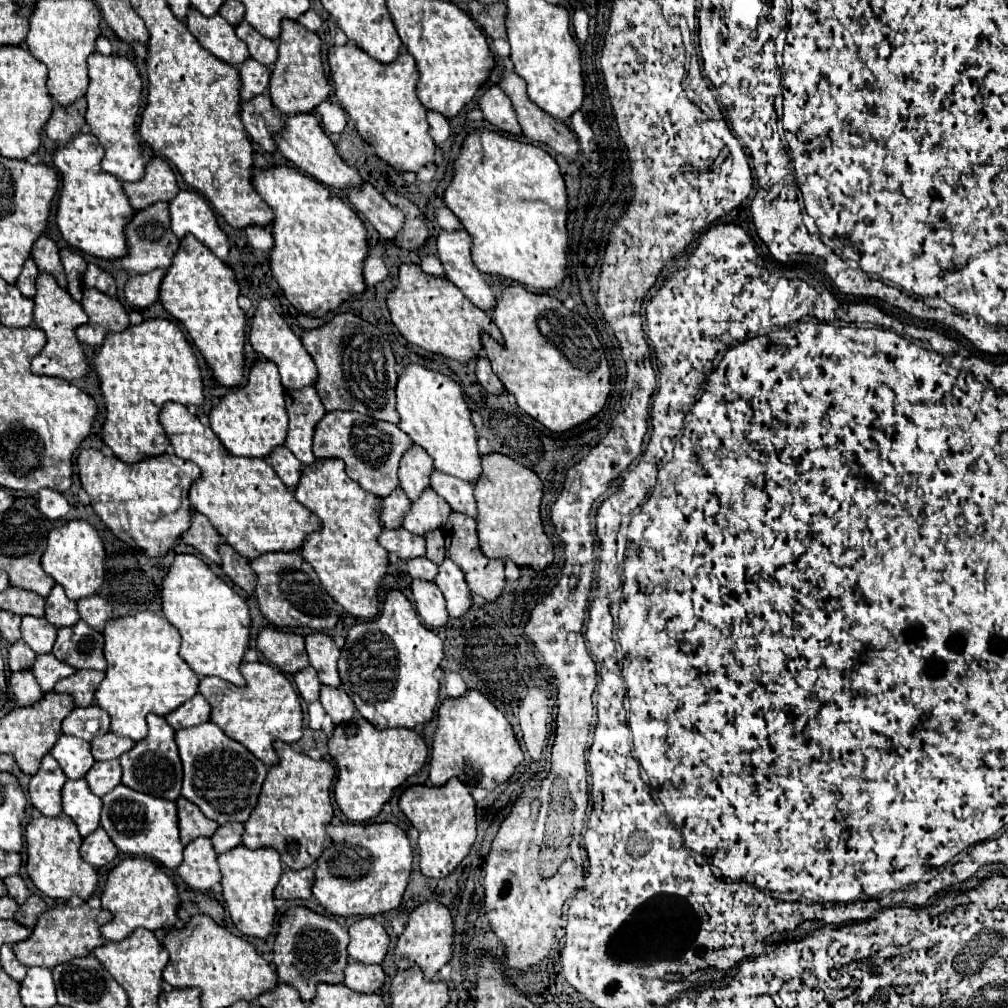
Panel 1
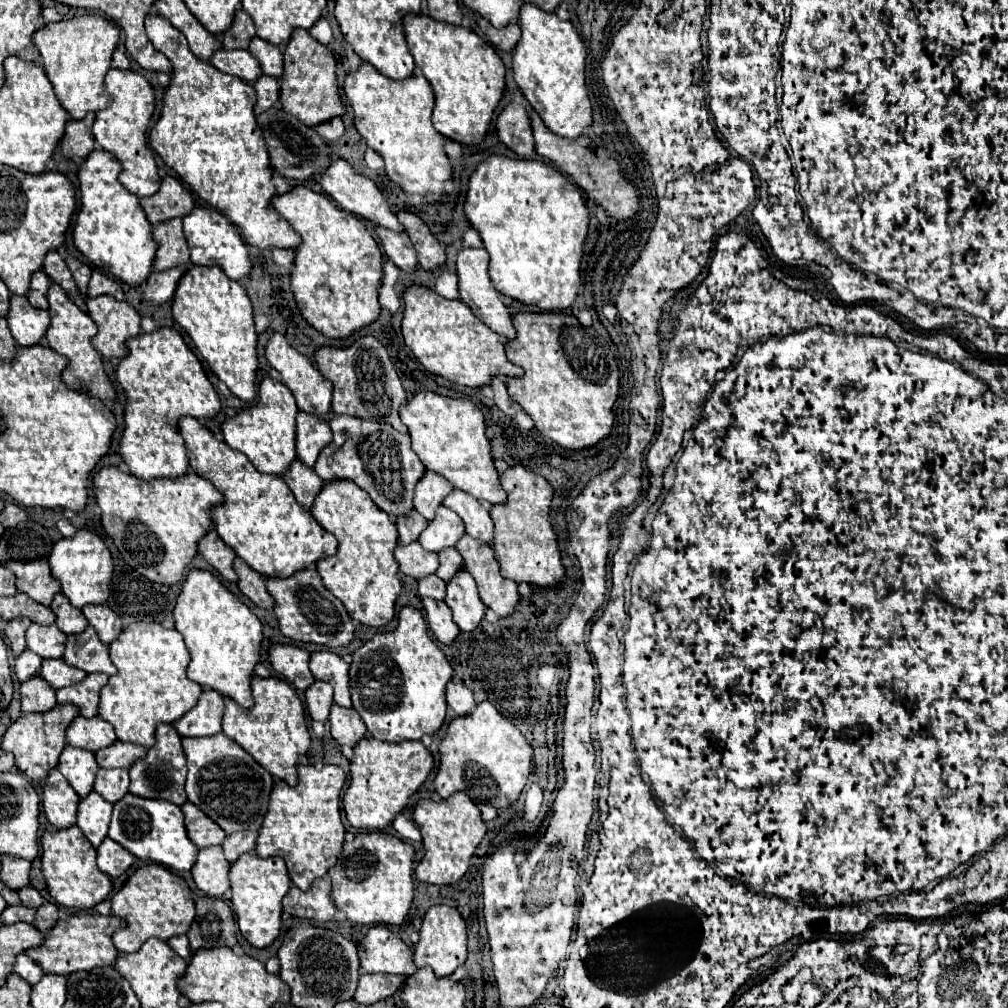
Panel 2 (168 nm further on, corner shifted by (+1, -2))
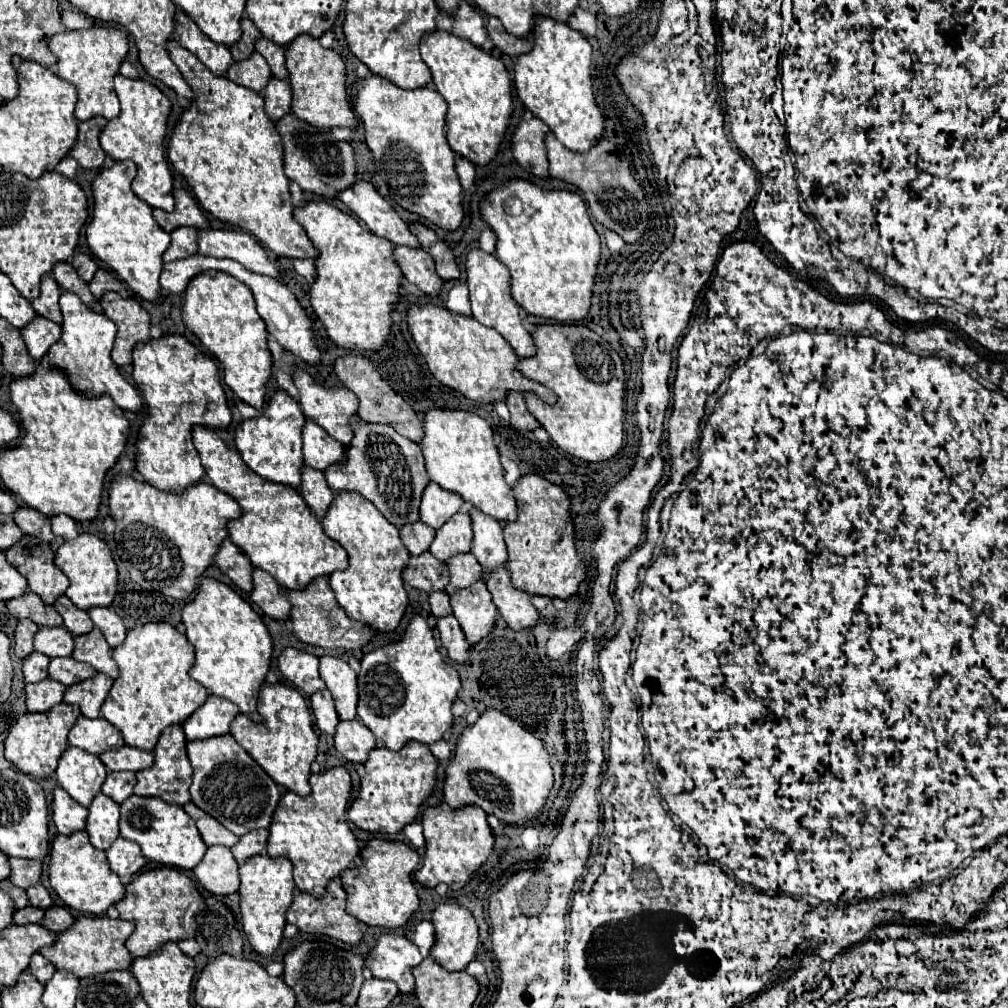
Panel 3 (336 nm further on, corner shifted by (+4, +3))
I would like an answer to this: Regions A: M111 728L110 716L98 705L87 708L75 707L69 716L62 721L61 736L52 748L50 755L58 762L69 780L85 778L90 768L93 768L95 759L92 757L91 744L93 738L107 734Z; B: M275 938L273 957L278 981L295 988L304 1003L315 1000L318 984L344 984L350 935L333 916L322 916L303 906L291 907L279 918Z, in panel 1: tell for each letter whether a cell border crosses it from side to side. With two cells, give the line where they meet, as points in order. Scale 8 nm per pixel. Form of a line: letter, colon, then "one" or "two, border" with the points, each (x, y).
A: two, border (61, 733), (63, 732), (70, 736), (74, 735), (88, 743)
B: one

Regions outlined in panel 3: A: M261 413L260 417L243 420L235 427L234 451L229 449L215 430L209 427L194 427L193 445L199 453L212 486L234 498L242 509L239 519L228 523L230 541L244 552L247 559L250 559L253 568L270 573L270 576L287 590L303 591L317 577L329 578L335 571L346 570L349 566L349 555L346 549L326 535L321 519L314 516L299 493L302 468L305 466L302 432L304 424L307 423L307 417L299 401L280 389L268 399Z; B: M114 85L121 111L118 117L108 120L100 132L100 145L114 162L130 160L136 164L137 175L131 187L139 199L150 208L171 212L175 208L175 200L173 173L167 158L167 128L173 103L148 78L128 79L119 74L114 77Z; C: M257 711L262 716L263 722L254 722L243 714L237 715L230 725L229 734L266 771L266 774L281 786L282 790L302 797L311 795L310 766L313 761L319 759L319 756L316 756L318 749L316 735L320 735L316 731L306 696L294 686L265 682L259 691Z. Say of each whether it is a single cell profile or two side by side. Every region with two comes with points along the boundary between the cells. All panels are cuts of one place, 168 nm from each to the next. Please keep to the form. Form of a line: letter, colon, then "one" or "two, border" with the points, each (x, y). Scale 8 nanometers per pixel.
A: two, border (236, 449), (241, 459), (264, 479), (289, 484), (298, 490)
B: one
C: one

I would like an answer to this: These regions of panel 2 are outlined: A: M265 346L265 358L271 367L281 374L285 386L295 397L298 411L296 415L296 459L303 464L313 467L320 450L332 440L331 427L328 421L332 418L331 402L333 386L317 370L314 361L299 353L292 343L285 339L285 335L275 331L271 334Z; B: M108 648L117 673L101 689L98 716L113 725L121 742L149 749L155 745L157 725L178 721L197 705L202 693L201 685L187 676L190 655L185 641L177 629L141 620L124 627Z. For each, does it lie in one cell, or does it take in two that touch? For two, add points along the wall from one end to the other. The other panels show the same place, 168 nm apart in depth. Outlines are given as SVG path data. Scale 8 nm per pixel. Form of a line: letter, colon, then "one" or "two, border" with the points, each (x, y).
A: two, border (298, 410), (302, 409), (310, 412), (327, 421)
B: one

